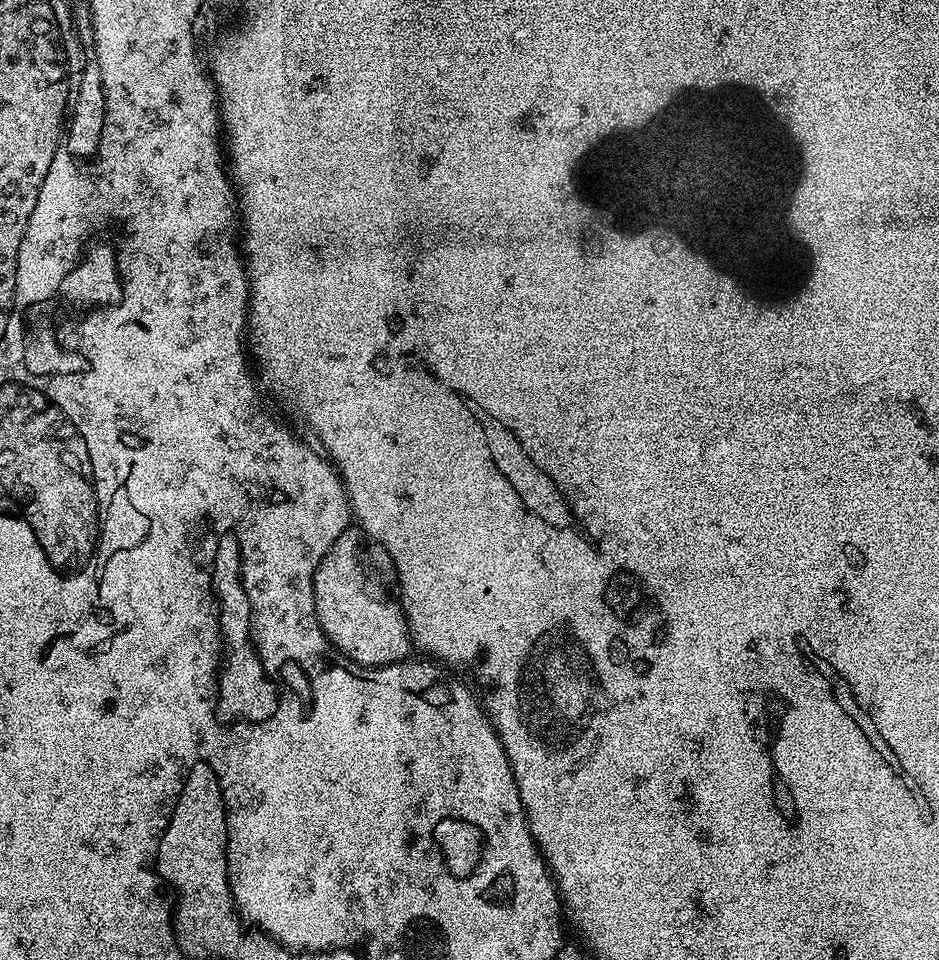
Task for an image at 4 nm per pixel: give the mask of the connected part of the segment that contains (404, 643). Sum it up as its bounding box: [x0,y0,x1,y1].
[313,527,413,668]

